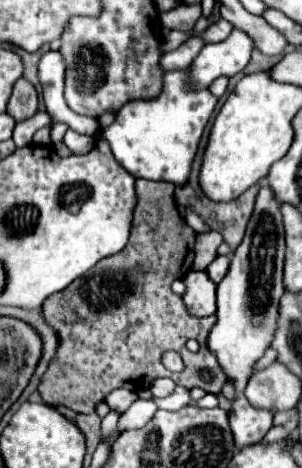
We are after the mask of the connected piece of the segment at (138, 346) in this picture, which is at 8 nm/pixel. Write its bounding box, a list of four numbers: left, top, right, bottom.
[38,179,226,413]

